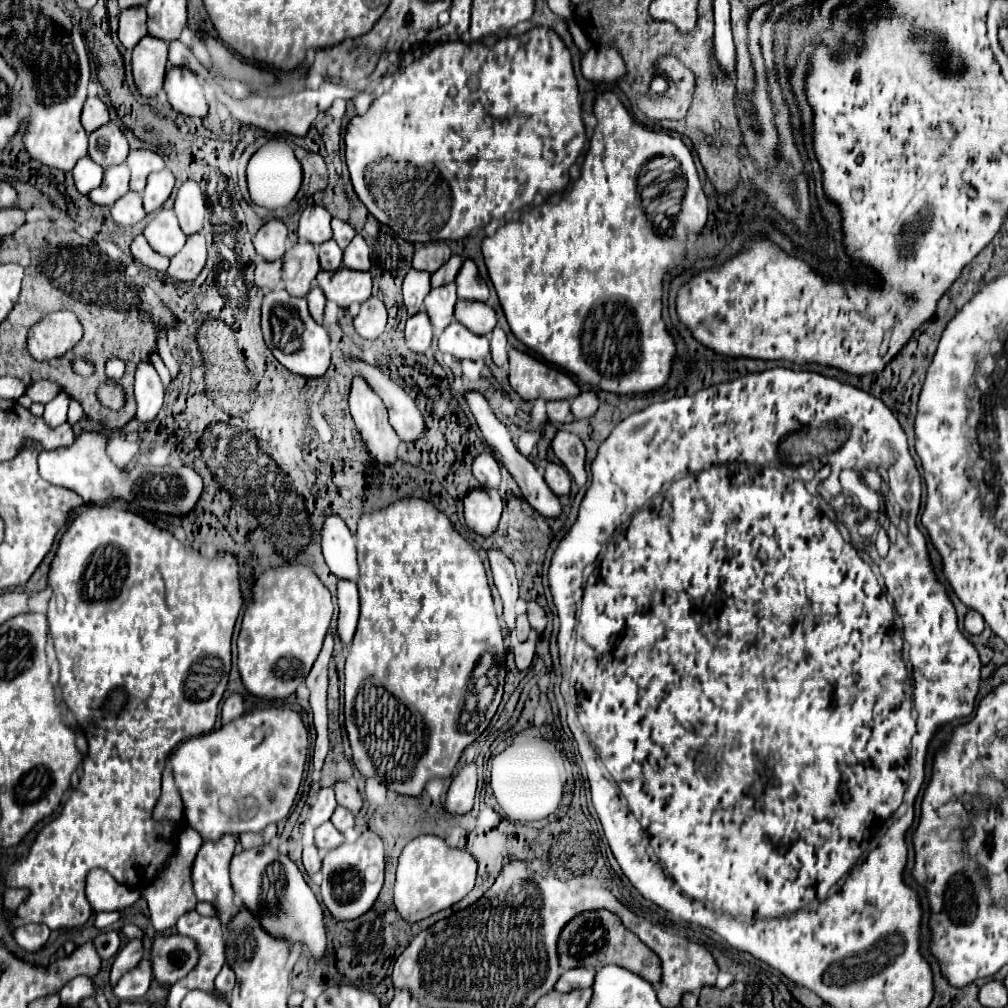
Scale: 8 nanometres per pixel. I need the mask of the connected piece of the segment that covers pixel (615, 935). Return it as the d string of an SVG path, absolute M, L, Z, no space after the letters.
M605 908L581 912L581 916L569 920L569 924L565 924L565 928L561 930L561 940L557 944L557 956L559 956L561 970L579 968L579 966L597 970L601 966L615 964L615 966L621 966L621 968L645 978L655 988L661 982L659 956L651 948L641 944L641 940L633 932L629 932L613 912L609 912Z

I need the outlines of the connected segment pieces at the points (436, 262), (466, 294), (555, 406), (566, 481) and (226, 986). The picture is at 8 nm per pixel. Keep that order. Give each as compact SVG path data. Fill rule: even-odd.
M433 242L433 244L425 244L421 246L415 256L413 256L413 268L415 270L427 270L427 272L435 272L437 268L441 268L441 264L445 264L451 256L451 248L445 242Z
M465 260L457 278L457 296L459 300L475 300L475 302L487 302L489 300L489 288L479 276L479 270L473 260Z
M567 400L547 402L547 416L549 416L549 420L563 422L563 424L573 420L573 414L571 414L571 408L569 408L569 402Z
M549 464L545 470L545 482L557 496L567 496L571 490L571 478L569 472L559 464Z
M225 964L223 966L223 970L217 974L217 978L215 978L215 988L217 990L231 990L235 986L235 976L233 976L233 972L231 972L231 968Z

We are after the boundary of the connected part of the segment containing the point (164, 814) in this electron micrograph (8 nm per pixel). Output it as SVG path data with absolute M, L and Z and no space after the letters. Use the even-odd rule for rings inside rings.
M169 760L163 770L163 794L155 806L155 818L157 820L173 820L173 822L179 822L183 818L181 794L177 790L173 772L169 770Z

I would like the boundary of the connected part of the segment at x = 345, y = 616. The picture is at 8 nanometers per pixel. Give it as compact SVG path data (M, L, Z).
M353 580L337 582L337 602L339 602L339 638L345 646L349 646L359 618L359 594L357 584L353 584Z

